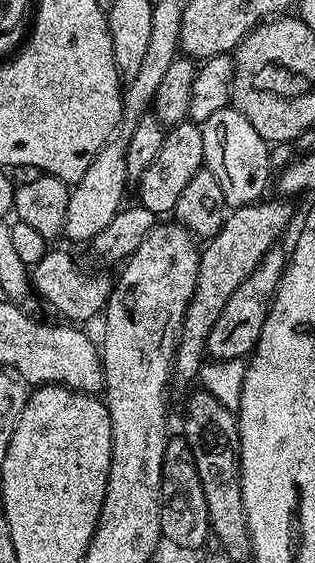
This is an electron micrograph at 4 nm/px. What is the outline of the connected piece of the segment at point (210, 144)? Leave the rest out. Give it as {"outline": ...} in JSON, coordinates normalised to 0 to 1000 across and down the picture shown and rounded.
{"outline":[[[740,187],[698,192],[686,199],[673,199],[673,206],[660,206],[660,213],[638,218],[641,247],[648,249],[648,277],[641,279],[651,300],[673,306],[673,313],[686,313],[686,321],[698,327],[698,334],[711,334],[711,355],[721,368],[784,366],[803,359],[822,357],[835,350],[832,345],[844,336],[860,336],[863,309],[857,316],[857,266],[860,261],[825,242],[825,234],[813,234],[813,227],[800,227],[800,220],[787,220],[787,213],[759,197],[743,194]]]}

